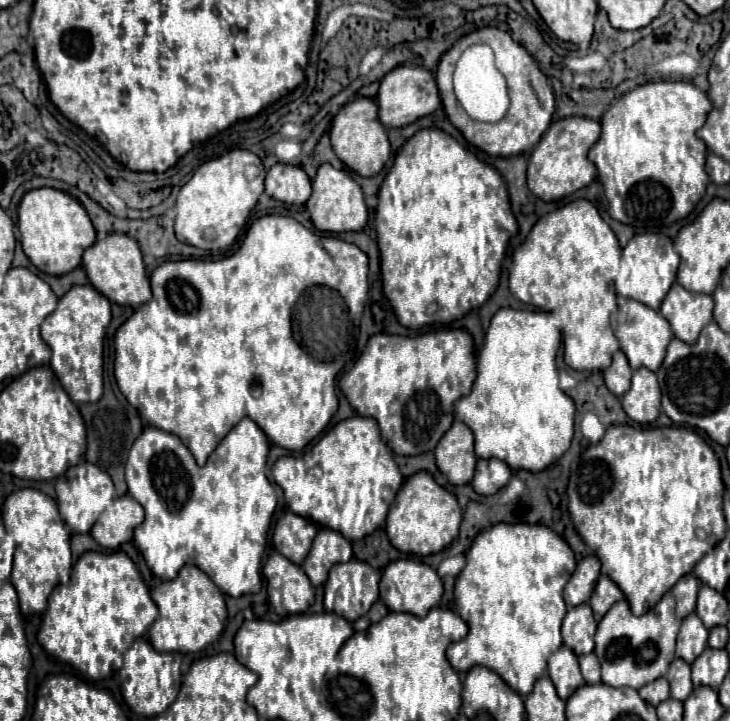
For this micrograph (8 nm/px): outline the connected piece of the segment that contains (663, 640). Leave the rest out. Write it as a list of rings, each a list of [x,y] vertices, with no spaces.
[[[666,592],[662,600],[648,610],[644,616],[634,616],[628,608],[628,602],[616,602],[608,612],[606,618],[600,620],[596,632],[596,656],[602,664],[602,684],[622,688],[630,686],[640,690],[642,686],[664,678],[668,672],[670,662],[674,660],[674,644],[676,634],[680,628],[680,620],[674,614],[674,596]]]

